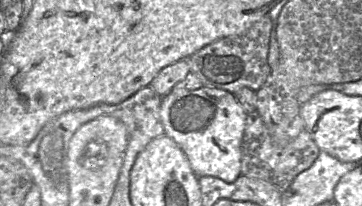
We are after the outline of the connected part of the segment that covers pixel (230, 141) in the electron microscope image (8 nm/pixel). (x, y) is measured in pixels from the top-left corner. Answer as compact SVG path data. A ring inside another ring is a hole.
M202 86L196 90L171 90L162 97L159 116L164 134L183 150L193 172L233 182L241 174L241 142L247 112L227 90Z

